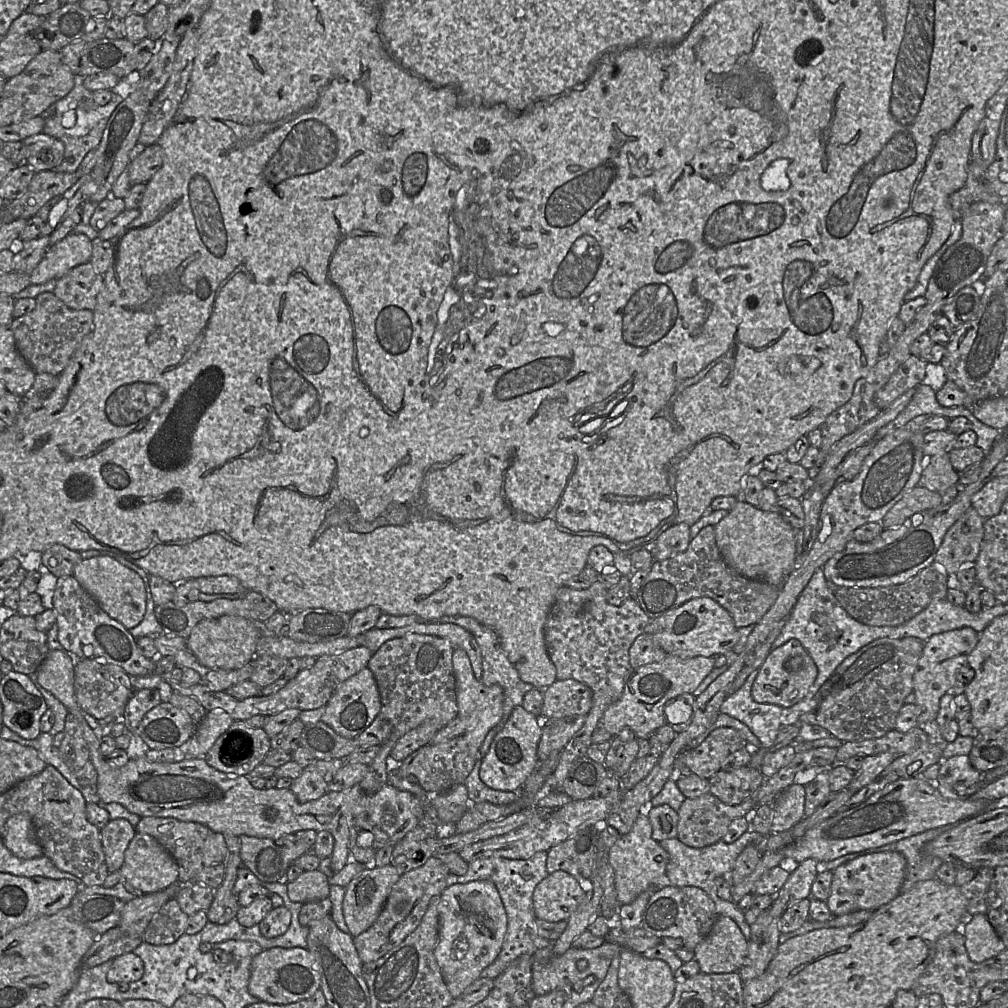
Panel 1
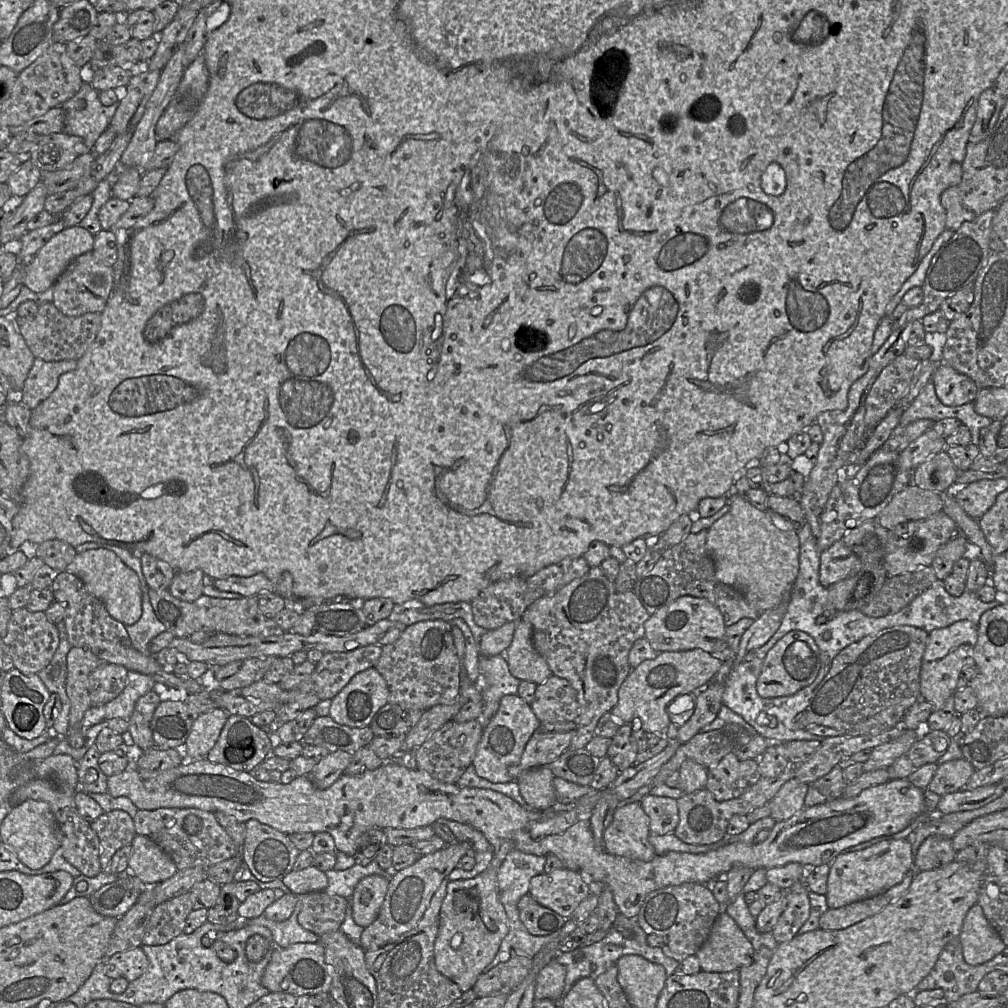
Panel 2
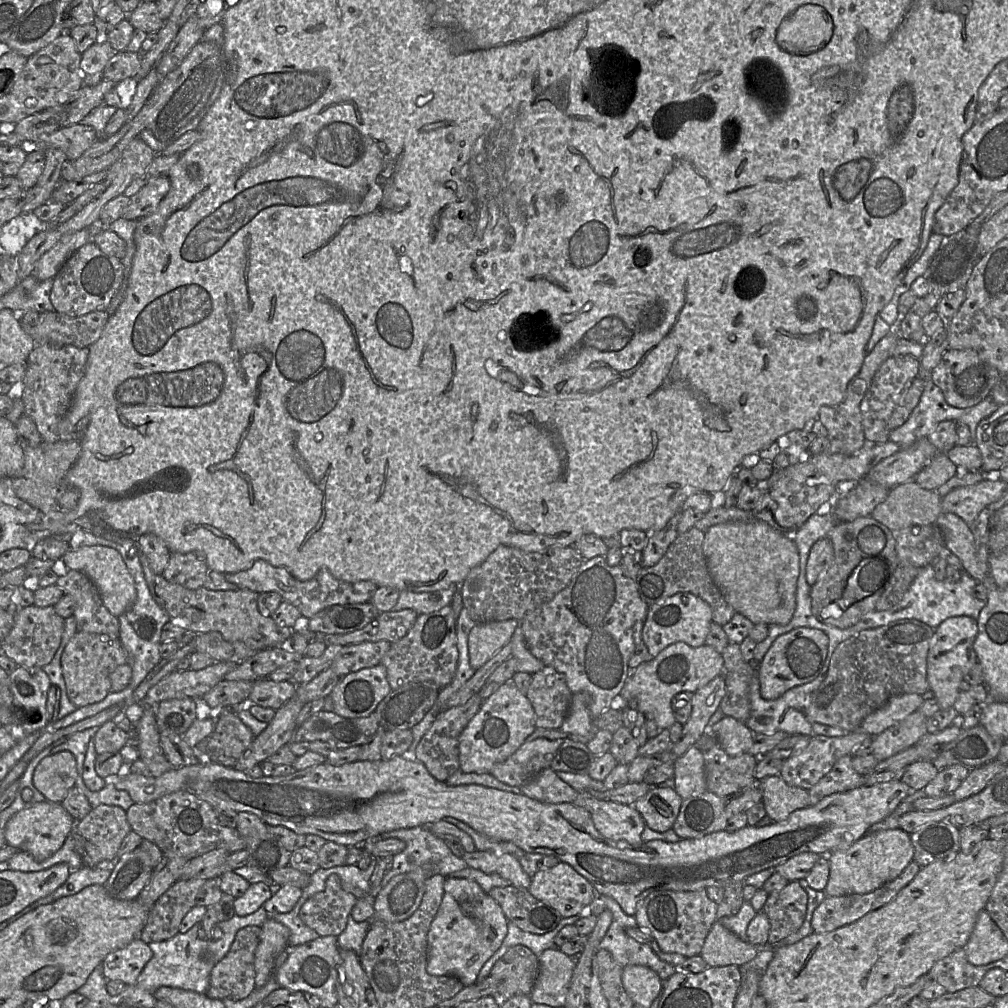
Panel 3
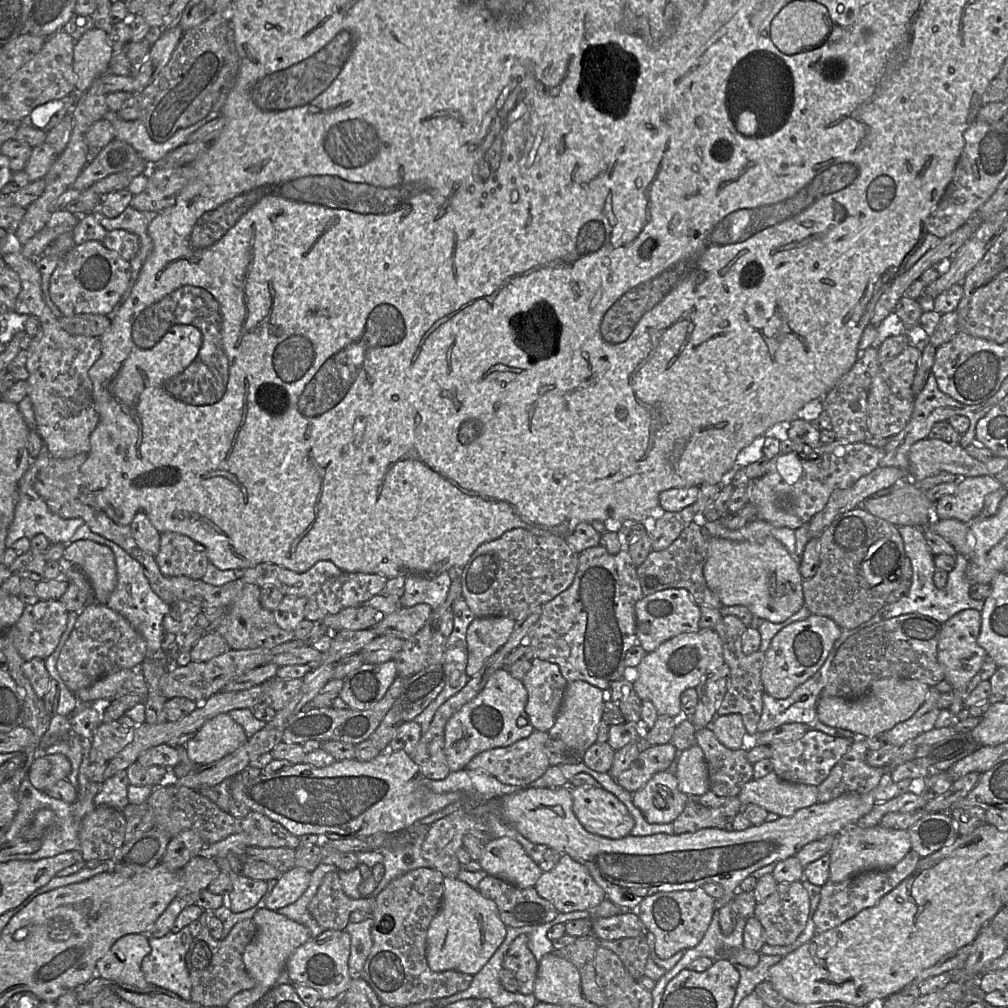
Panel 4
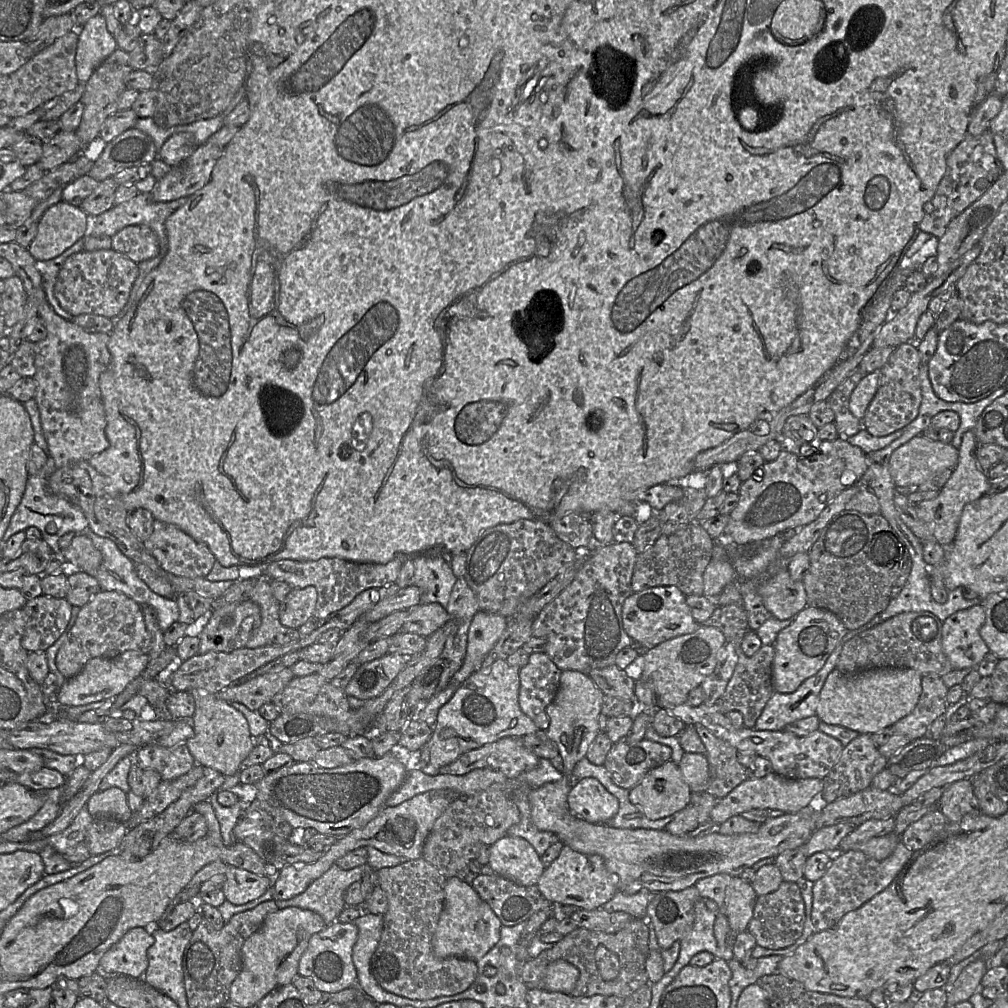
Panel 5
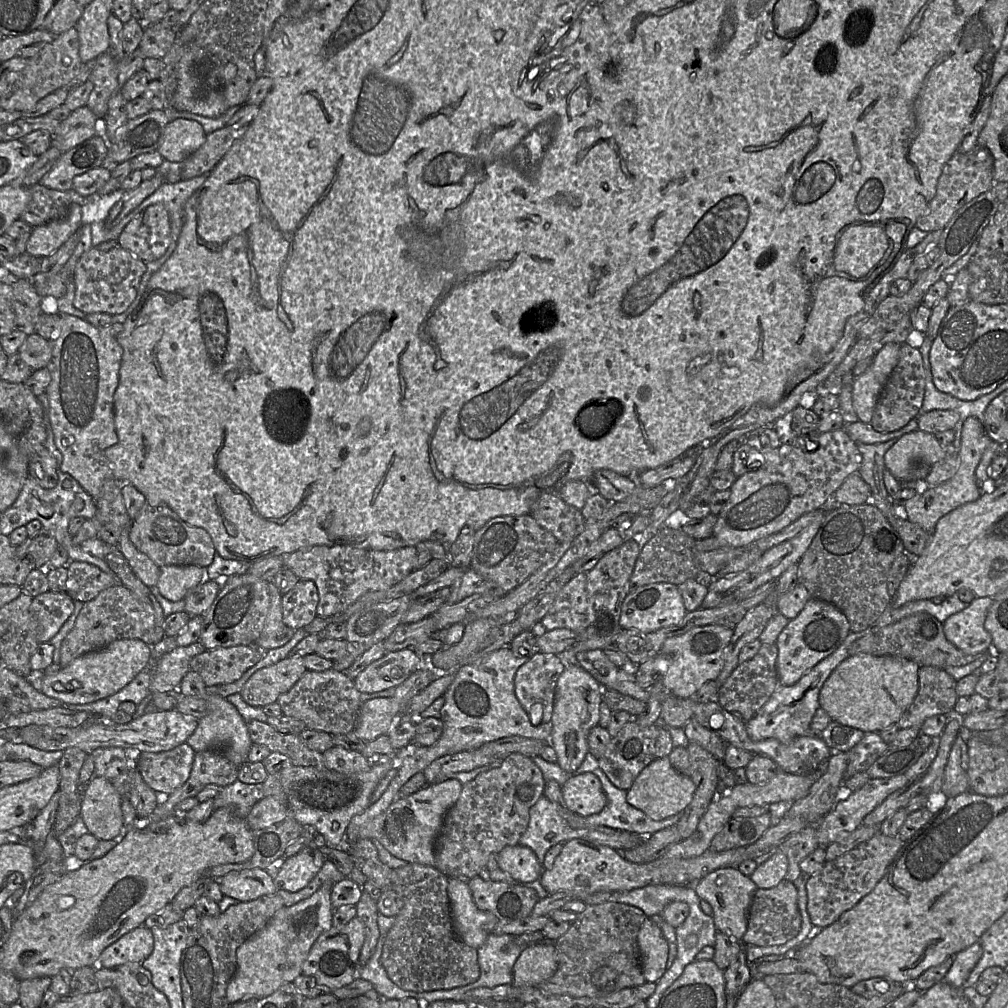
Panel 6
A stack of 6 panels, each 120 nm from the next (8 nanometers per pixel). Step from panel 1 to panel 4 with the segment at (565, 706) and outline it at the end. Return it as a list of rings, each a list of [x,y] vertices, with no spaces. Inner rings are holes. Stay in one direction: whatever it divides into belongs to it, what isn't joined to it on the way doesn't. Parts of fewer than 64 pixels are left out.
[[[534,658],[522,684],[528,696],[525,712],[534,730],[548,732],[555,724],[568,682],[557,664]]]

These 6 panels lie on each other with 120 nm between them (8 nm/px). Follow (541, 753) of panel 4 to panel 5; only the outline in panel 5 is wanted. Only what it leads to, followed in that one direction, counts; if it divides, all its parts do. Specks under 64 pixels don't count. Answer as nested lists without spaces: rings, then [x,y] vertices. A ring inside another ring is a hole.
[[[505,737],[463,753],[451,764],[441,767],[440,773],[464,775],[474,769],[487,768],[501,772],[508,779],[513,779],[534,769],[538,765],[539,759],[523,745],[521,738]]]

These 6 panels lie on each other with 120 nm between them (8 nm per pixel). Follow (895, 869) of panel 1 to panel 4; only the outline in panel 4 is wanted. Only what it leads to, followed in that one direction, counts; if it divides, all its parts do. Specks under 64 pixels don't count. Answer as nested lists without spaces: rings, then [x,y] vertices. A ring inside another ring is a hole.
[[[850,826],[837,835],[830,855],[829,881],[843,882],[858,874],[880,869],[889,869],[899,863],[911,850],[907,830],[873,827]]]

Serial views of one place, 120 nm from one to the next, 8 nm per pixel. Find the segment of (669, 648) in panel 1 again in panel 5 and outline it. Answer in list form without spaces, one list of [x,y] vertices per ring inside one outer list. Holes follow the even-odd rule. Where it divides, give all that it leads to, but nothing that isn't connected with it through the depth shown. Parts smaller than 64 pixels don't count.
[[[658,586],[634,592],[623,603],[622,623],[626,633],[634,641],[634,646],[638,647],[639,654],[643,656],[658,644],[691,634],[700,627],[687,605],[686,595],[676,586]]]

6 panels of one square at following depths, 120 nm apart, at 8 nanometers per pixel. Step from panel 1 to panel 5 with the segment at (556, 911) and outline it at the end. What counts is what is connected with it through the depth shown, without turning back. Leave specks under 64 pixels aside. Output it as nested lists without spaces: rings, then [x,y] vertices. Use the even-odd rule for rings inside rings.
[[[566,845],[563,846],[559,856],[544,869],[536,886],[545,899],[551,902],[553,906],[573,905],[582,910],[601,908],[618,892],[616,876],[609,873],[601,856],[581,854]]]

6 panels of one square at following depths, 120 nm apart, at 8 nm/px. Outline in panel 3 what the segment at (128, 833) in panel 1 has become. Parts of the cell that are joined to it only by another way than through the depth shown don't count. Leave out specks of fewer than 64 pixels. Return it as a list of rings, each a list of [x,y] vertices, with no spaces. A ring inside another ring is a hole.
[[[99,805],[77,823],[77,833],[87,840],[85,865],[94,868],[102,860],[115,860],[123,839],[131,831],[124,809]]]

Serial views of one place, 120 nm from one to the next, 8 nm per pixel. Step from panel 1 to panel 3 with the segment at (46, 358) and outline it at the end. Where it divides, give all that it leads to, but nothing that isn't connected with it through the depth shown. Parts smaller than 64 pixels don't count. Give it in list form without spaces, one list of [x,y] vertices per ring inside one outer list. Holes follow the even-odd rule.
[[[54,310],[41,312],[34,327],[23,321],[19,322],[22,329],[32,337],[35,345],[49,345],[54,348],[72,345],[85,348],[99,339],[109,316],[106,311],[93,311],[82,316],[70,317]]]

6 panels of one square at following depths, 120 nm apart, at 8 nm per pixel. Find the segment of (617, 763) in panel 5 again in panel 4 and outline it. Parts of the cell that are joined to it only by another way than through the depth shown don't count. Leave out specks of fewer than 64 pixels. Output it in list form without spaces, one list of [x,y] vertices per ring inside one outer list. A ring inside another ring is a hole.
[[[672,742],[649,746],[639,753],[629,768],[618,776],[616,782],[625,790],[634,793],[655,774],[668,770],[676,754],[677,749]]]

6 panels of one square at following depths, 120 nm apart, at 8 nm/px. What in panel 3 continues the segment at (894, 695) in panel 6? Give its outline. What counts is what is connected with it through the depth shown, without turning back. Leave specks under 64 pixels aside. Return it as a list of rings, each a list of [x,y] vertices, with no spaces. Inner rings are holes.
[[[916,693],[894,696],[868,715],[858,728],[858,732],[877,736],[918,710],[923,702],[922,695]]]

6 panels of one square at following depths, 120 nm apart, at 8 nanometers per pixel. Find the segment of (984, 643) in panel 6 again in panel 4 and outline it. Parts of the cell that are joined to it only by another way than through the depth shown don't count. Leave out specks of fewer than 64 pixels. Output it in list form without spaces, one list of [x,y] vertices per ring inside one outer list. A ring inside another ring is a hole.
[[[966,609],[958,612],[942,624],[938,640],[937,657],[945,674],[944,680],[952,686],[953,702],[948,708],[956,715],[964,708],[966,686],[979,671],[988,654],[977,640],[981,629],[981,612],[975,609]]]

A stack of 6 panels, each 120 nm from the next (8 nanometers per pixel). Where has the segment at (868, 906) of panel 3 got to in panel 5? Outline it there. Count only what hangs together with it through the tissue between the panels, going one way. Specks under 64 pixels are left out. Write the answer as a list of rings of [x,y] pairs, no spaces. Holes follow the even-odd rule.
[[[900,841],[893,853],[884,860],[876,860],[860,850],[851,849],[832,854],[826,873],[813,885],[812,923],[815,932],[833,928],[843,916],[869,901],[886,889],[902,870],[913,852]]]

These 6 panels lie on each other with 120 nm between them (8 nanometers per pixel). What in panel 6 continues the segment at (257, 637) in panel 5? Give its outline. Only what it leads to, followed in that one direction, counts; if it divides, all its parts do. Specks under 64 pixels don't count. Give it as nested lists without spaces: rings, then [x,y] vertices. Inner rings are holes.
[[[269,582],[270,608],[259,637],[254,644],[258,649],[267,651],[279,648],[291,640],[295,630],[286,626],[282,620],[282,605],[280,594],[274,583]]]

